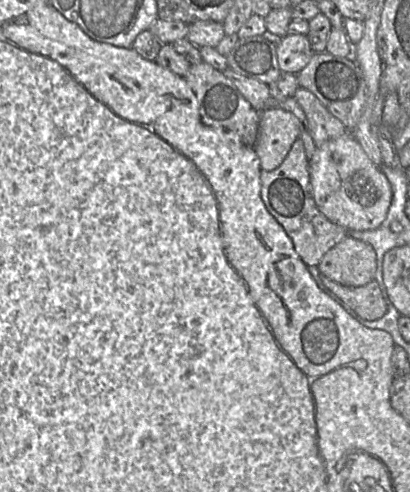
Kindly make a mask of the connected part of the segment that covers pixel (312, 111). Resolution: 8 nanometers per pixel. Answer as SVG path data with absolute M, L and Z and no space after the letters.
M299 87L294 98L306 115L312 137L318 148L325 142L347 132L343 123L333 116L310 91Z

